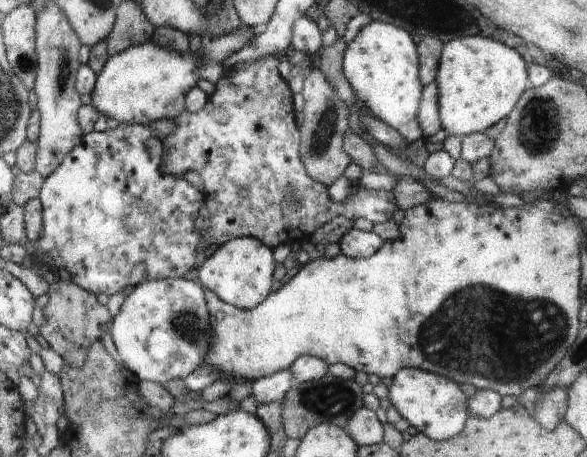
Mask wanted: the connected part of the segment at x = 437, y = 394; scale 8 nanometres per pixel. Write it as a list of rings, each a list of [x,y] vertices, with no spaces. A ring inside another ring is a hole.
[[[419,368],[400,369],[392,380],[388,398],[394,408],[417,428],[419,433],[434,440],[446,440],[460,434],[470,412],[468,410],[470,399],[464,394],[459,383]]]

